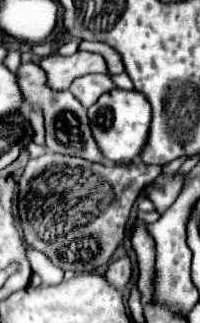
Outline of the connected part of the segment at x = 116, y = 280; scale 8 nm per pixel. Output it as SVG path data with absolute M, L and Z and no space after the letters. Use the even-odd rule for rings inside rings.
M120 257L120 259L112 261L112 263L108 263L104 277L106 277L106 281L110 285L114 285L114 289L124 289L126 283L130 283L130 277L132 277L130 259L128 257Z

